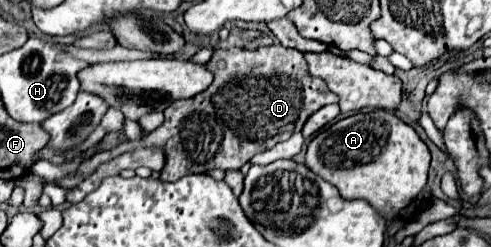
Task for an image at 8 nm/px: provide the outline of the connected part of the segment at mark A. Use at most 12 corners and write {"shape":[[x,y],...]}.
{"shape":[[394,113],[320,129],[304,165],[392,219],[430,151]]}

